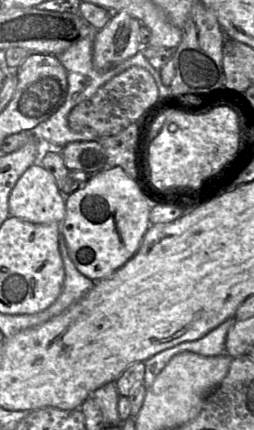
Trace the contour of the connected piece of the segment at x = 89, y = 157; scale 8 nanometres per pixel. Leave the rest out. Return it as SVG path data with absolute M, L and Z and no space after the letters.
M74 141L61 149L69 170L81 170L94 175L106 168L106 154L98 141Z

